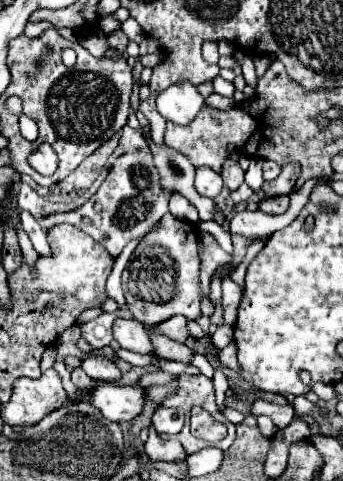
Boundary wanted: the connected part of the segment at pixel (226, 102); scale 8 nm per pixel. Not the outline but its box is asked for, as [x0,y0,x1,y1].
[206,92,234,110]

